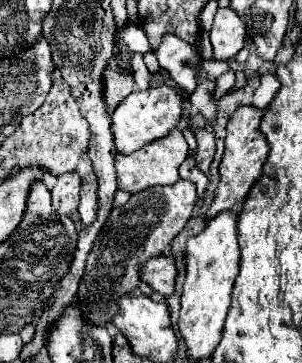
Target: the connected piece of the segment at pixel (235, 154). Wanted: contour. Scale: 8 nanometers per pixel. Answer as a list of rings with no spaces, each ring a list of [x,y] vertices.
[[[251,105],[239,107],[227,125],[227,137],[225,137],[225,153],[219,165],[219,185],[215,189],[215,197],[211,207],[207,209],[205,217],[211,219],[215,215],[219,215],[221,211],[235,211],[241,203],[245,201],[249,189],[253,187],[253,183],[261,177],[263,173],[263,163],[267,161],[267,153],[269,153],[269,145],[265,141],[265,137],[259,131],[259,121],[263,117],[261,109],[255,109]]]

